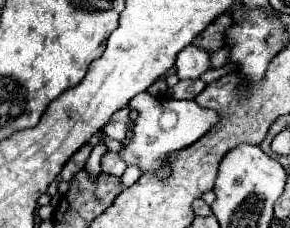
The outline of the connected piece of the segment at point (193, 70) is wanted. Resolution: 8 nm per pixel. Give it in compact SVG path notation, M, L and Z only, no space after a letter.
M192 44L188 48L184 48L176 58L176 70L178 70L180 80L196 80L210 68L212 68L210 54Z

